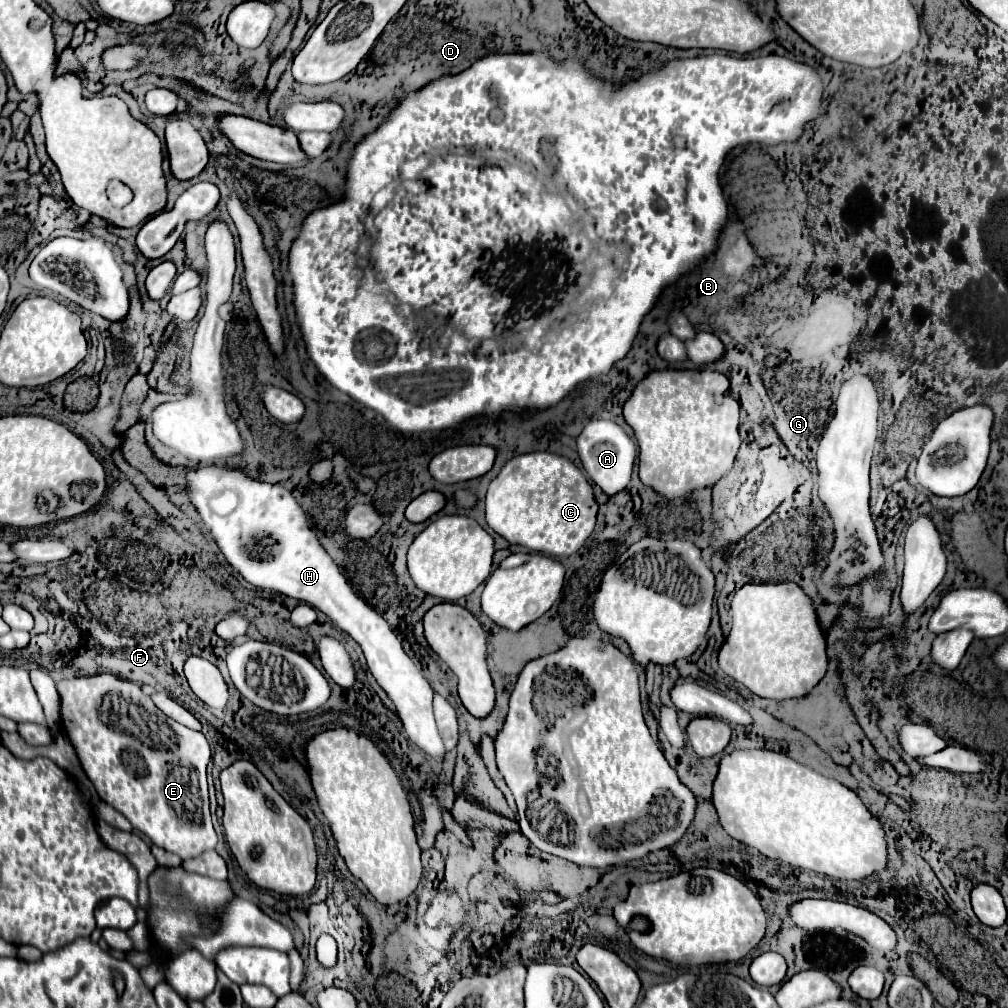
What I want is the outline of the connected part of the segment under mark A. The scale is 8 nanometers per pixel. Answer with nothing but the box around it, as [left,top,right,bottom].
[577,419,635,495]

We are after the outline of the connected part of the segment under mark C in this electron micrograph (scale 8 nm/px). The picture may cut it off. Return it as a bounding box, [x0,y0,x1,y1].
[487,451,597,557]

